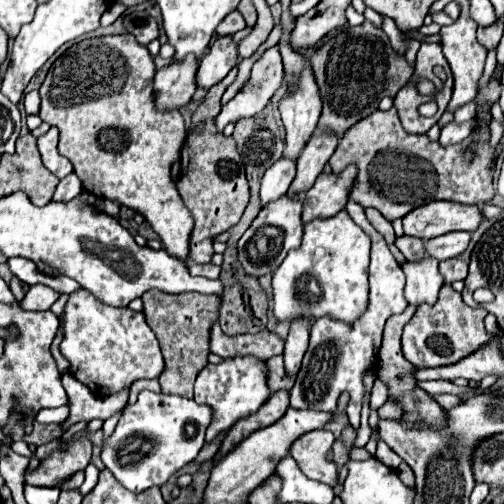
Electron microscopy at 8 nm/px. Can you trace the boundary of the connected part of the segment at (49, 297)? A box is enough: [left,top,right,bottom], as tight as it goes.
[20,284,58,310]

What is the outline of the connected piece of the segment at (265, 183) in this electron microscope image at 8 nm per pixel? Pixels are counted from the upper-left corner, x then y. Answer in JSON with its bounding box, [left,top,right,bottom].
[260,158,296,206]

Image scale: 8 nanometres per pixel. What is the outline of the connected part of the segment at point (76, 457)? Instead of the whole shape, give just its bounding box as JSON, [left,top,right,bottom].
[26,436,92,486]

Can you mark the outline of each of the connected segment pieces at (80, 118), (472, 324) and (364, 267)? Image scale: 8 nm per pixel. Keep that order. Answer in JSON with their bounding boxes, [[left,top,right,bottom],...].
[[40,34,192,260],[402,284,492,368],[272,210,370,322]]

